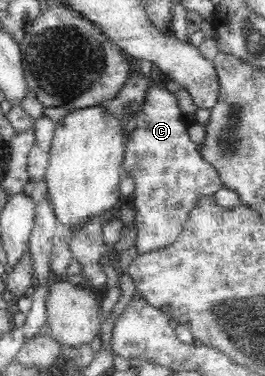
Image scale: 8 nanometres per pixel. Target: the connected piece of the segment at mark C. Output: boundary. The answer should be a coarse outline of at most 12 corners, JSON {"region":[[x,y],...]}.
{"region":[[165,86],[126,140],[138,254],[177,242],[222,187]]}

